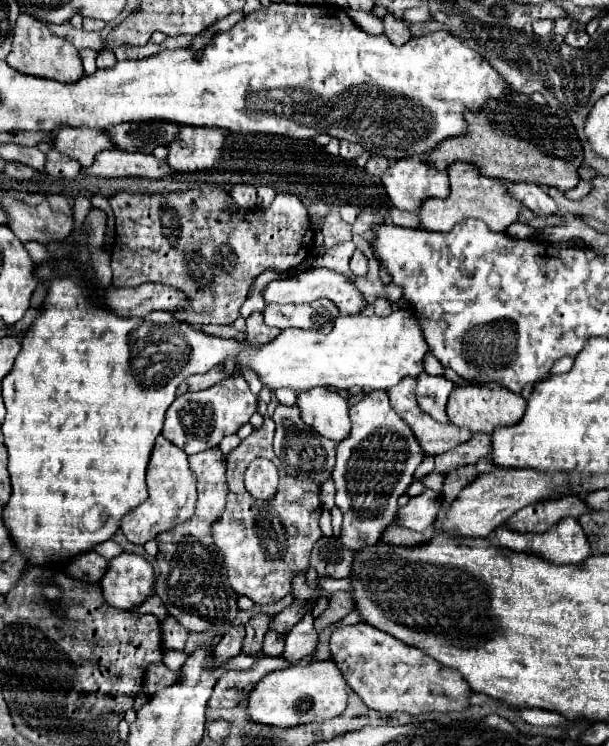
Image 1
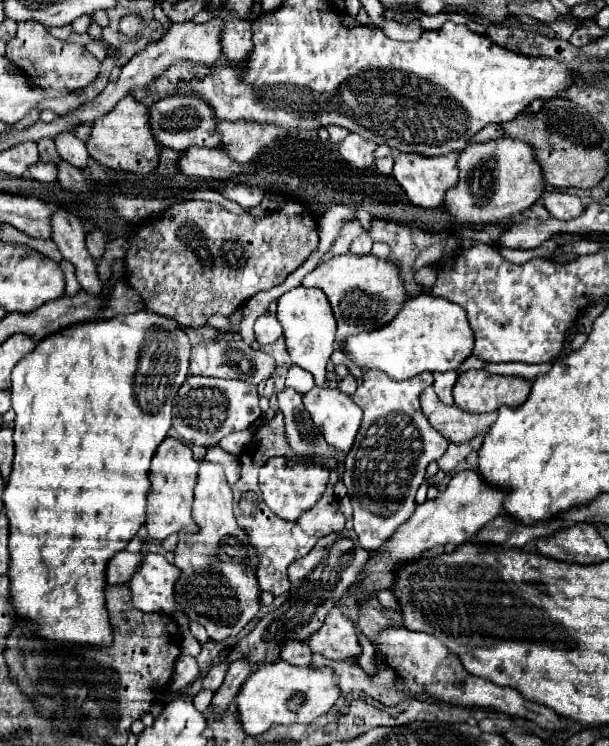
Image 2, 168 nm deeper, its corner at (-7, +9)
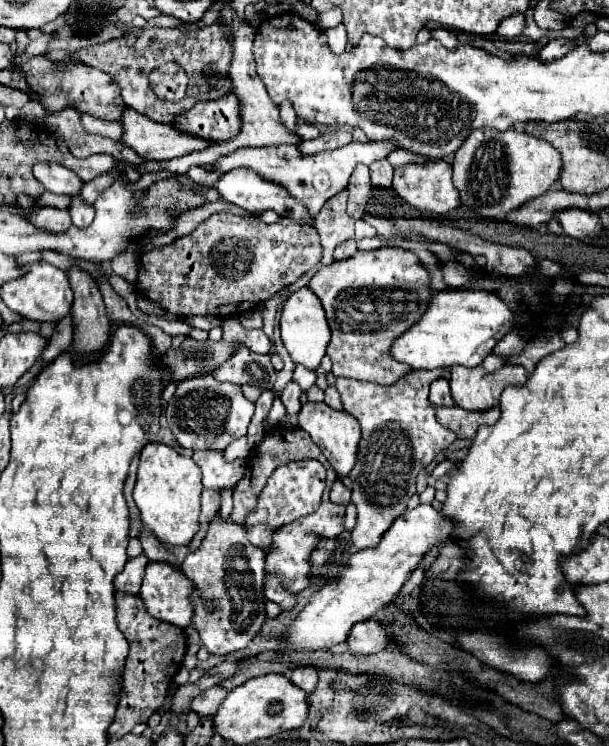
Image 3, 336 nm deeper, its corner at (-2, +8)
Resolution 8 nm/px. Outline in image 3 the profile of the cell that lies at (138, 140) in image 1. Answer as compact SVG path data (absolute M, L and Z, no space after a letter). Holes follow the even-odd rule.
M227 94L219 100L197 102L191 110L177 114L173 126L179 132L195 134L209 142L227 142L241 130L239 102L235 94Z

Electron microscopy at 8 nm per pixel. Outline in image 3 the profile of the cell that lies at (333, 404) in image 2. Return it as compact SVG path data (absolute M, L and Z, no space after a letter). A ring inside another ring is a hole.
M305 402L299 412L299 426L313 438L313 442L321 448L323 456L329 460L339 476L347 476L351 472L357 456L357 444L361 438L359 422L355 416L347 414L345 410L335 410L325 402Z

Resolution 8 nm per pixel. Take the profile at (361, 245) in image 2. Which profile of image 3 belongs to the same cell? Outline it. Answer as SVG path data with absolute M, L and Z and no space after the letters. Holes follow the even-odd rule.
M347 240L347 242L343 242L343 244L339 244L339 246L335 248L335 258L337 258L337 260L351 258L355 252L357 252L357 244L355 244L355 240Z

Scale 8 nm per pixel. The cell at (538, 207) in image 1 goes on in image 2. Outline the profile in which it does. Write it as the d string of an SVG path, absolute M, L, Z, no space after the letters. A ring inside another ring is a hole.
M556 189L544 193L544 207L552 213L554 219L562 219L562 221L576 219L584 213L584 205L578 195L562 193Z

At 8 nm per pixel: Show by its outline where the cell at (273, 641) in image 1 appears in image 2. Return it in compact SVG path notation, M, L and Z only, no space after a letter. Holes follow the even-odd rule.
M290 641L288 645L284 645L280 659L284 659L286 663L294 665L294 667L310 667L312 661L312 651L306 643L300 641Z

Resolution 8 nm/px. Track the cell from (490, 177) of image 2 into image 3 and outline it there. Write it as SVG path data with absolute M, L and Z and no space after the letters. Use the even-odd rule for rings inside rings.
M483 128L483 130L473 130L473 134L469 134L463 146L455 152L453 184L459 190L461 204L465 208L469 208L471 212L479 212L479 216L483 218L501 218L507 216L511 210L523 206L525 202L545 194L559 178L559 168L561 168L561 154L549 142L517 130L497 132L491 128Z

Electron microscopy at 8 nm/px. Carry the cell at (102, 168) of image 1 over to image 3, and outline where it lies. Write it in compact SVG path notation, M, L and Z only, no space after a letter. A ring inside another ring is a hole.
M351 142L343 148L333 150L333 152L319 152L319 154L311 154L311 156L299 154L297 146L291 146L291 144L261 146L261 148L237 148L235 152L221 156L217 162L213 162L213 170L225 174L235 168L249 168L255 174L259 174L261 178L267 178L267 180L287 186L289 192L297 198L297 202L303 202L303 206L309 212L311 224L315 226L315 218L321 212L323 204L347 188L347 182L349 182L349 176L351 176L355 164L363 162L369 166L375 160L383 160L395 148L397 148L395 142L365 142L365 144Z

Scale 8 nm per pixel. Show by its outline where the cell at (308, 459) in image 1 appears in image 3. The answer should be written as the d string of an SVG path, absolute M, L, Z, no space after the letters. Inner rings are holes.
M289 382L285 386L285 390L281 392L281 402L285 404L285 410L287 414L297 414L299 408L301 408L301 402L299 402L299 396L303 394L303 390L299 386L295 386L295 382Z

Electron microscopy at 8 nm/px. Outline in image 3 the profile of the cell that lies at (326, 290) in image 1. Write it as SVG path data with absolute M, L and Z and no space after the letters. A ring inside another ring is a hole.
M395 246L357 252L351 258L335 260L317 270L309 288L319 296L327 318L337 320L329 322L333 338L327 346L335 376L393 384L399 376L409 372L407 364L387 356L387 350L391 342L411 326L411 322L419 320L431 300L429 272L413 252Z

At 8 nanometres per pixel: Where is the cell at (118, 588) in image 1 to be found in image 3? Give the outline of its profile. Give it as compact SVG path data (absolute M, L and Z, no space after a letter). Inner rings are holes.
M149 562L139 596L141 596L147 612L153 618L175 624L179 628L185 628L185 626L191 624L191 610L193 610L191 602L189 602L191 588L193 588L193 584L189 582L189 578L181 570L175 570L173 566L167 566L167 562Z

